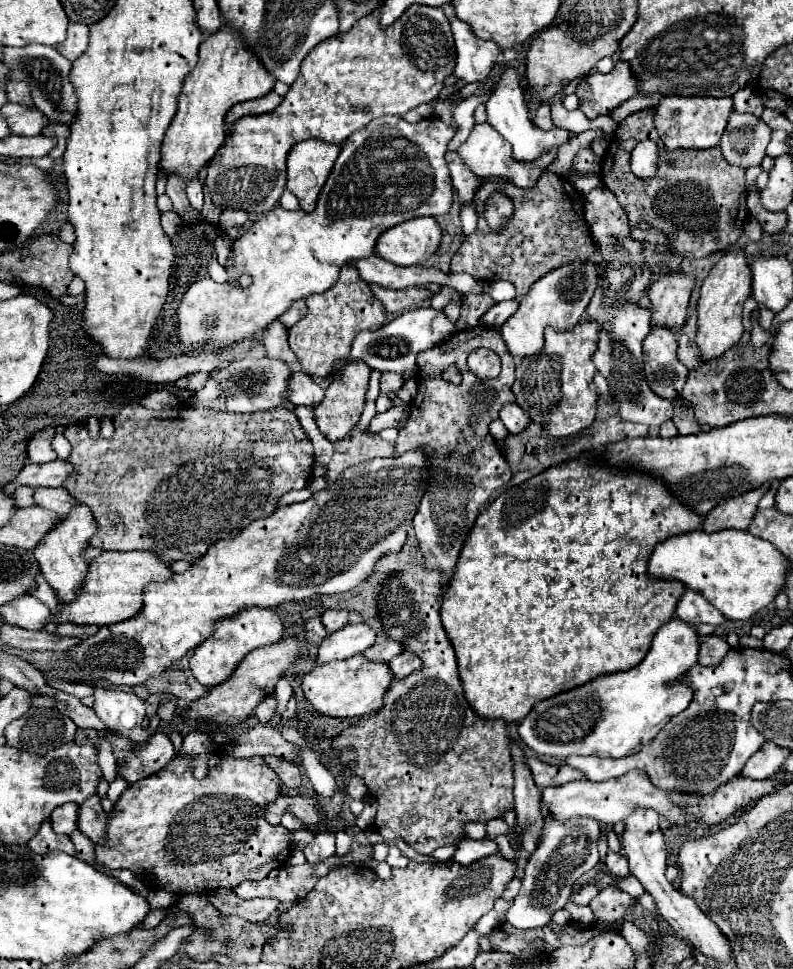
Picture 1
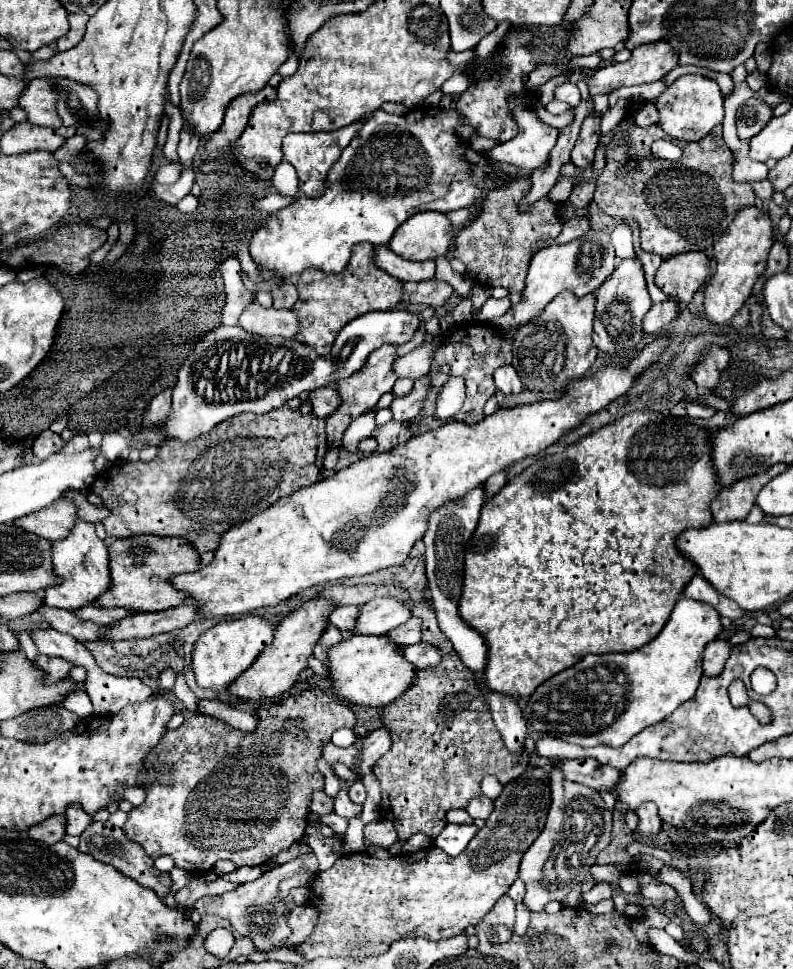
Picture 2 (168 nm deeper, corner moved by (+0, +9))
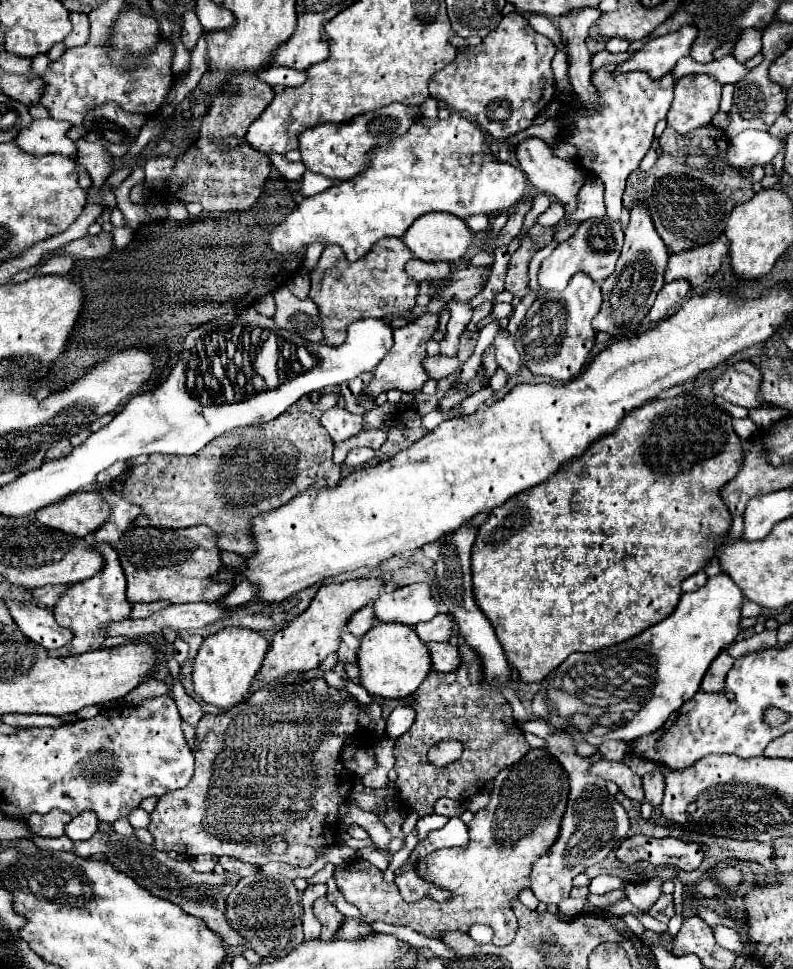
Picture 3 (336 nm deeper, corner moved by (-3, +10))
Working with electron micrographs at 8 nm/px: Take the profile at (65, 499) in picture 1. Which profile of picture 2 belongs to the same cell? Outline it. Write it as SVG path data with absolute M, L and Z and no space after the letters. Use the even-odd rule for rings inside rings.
M66 491L66 495L68 495L68 499L72 499L72 503L76 505L78 519L96 523L96 521L102 521L102 519L106 519L106 517L110 515L110 511L108 511L106 507L96 507L96 505L92 505L82 491Z

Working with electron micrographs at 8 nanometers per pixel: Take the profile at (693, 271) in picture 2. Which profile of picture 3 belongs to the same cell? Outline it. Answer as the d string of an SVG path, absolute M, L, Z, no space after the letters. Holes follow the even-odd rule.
M719 236L715 242L697 246L693 250L685 250L681 254L671 254L665 272L665 282L685 278L691 282L693 288L697 288L719 270L727 256L729 256L727 236Z

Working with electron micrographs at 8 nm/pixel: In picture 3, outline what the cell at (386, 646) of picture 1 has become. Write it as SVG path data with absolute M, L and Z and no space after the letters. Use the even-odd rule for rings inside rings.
M439 612L433 620L429 622L419 622L415 626L417 636L423 642L449 642L451 634L453 634L453 620L449 612Z

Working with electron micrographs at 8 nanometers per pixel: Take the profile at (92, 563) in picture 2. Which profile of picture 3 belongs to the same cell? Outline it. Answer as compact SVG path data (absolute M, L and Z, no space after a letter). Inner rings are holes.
M97 546L99 554L103 554L105 558L105 570L101 570L101 574L95 574L93 578L73 584L57 602L57 606L53 608L55 612L55 620L63 626L73 630L73 640L69 642L71 650L67 650L65 654L73 656L73 654L81 654L81 652L91 652L95 648L101 648L101 644L105 642L105 626L109 622L123 622L131 618L131 602L127 602L125 598L125 574L123 568L119 564L117 552L111 546Z

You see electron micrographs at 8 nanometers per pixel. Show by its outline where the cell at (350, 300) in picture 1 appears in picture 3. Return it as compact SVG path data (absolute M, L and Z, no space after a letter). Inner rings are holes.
M383 238L373 250L357 260L349 262L337 244L327 244L317 268L311 272L309 298L321 310L321 328L325 344L337 346L345 342L347 326L363 318L403 316L415 308L419 294L419 282L405 272L405 264L413 258L411 250L401 238Z

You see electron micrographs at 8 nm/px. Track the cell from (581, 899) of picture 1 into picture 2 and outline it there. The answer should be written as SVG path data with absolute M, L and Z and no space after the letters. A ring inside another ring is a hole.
M596 883L590 891L582 893L582 899L586 903L598 903L598 901L608 899L608 897L612 897L612 887L608 883Z

